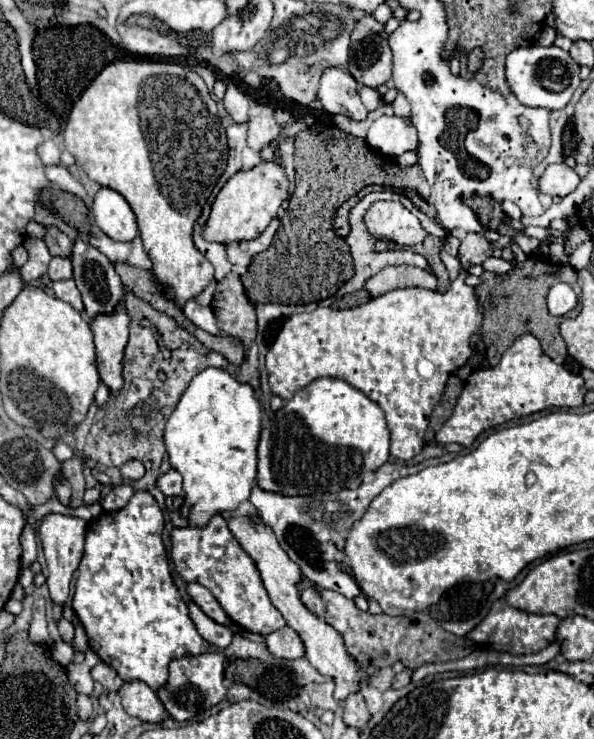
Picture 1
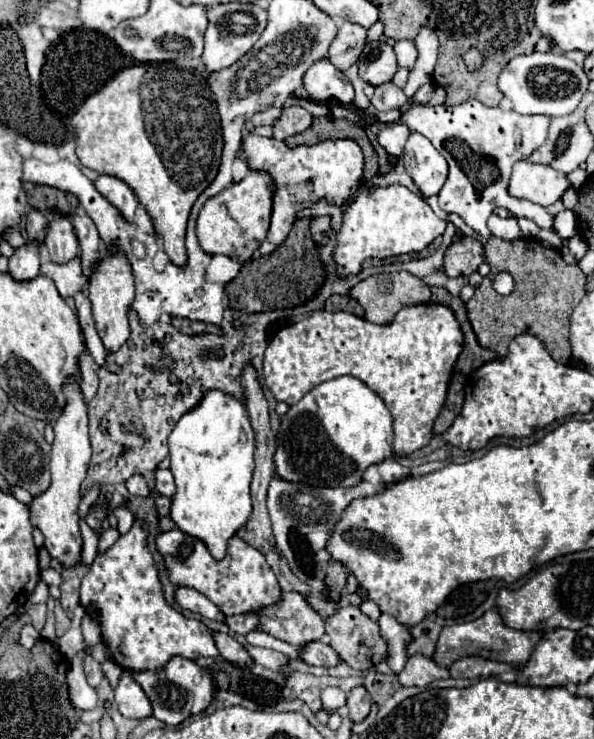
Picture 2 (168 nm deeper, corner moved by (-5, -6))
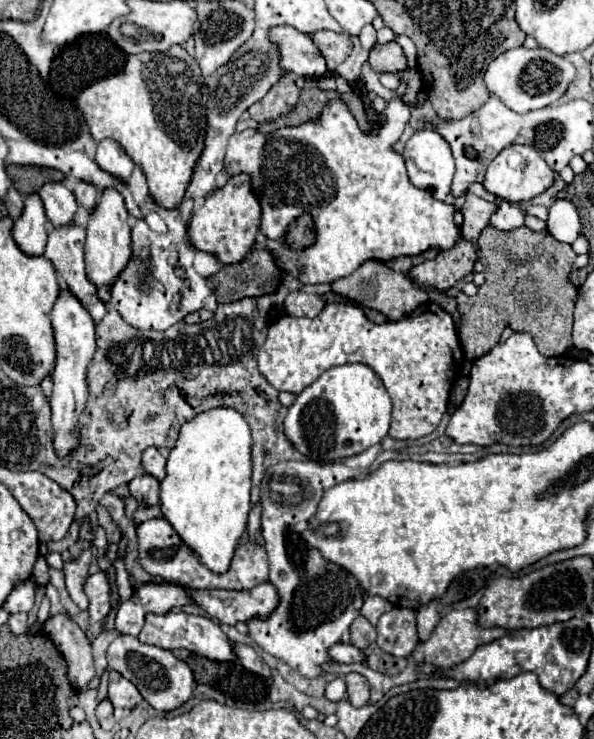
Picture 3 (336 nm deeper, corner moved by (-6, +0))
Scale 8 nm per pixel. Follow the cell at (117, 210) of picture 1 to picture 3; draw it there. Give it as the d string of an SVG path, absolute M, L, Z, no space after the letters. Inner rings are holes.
M102 140L98 144L96 164L104 172L110 172L112 176L118 176L118 180L126 180L126 184L130 182L134 162L128 158L128 154L114 140Z

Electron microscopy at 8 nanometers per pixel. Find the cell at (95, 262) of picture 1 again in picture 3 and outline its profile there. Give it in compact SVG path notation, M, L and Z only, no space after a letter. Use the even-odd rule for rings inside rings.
M76 182L72 192L74 192L74 196L76 196L76 202L78 202L82 208L86 208L88 212L92 212L92 210L96 208L100 192L98 192L92 184L86 184L86 182Z

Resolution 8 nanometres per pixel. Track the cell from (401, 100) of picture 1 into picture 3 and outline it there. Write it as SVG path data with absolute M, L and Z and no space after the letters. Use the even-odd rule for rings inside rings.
M418 130L406 142L402 156L410 182L444 202L454 176L454 156L446 140L434 130Z

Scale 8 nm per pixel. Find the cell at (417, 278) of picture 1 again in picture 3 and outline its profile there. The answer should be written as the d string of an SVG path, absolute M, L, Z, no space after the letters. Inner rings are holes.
M364 262L354 274L340 278L332 284L332 290L336 294L342 294L350 300L354 300L360 306L368 306L372 310L382 312L390 322L396 322L400 318L404 318L406 314L414 312L420 304L424 304L428 300L428 294L422 286L414 284L414 280L408 274L402 272L394 272L392 268L386 268L382 262Z

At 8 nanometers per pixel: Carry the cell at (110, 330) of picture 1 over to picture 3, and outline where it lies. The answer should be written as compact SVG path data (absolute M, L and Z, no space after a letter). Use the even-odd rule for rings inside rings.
M104 190L100 194L98 206L88 216L84 252L86 252L86 276L98 288L98 298L102 302L108 302L110 284L114 284L114 280L118 280L118 276L122 274L122 268L126 268L126 264L130 262L130 256L132 256L128 212L124 208L122 196L116 190Z

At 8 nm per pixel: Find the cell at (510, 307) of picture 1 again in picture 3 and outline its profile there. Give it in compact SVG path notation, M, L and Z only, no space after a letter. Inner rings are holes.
M486 226L478 238L478 258L486 264L486 282L472 298L464 294L456 296L458 310L462 314L460 340L466 350L466 358L478 360L480 356L488 354L498 344L502 328L510 328L514 332L528 332L544 356L562 356L572 346L572 310L578 296L576 286L570 284L570 270L576 260L576 252L570 248L570 244L558 242L546 230L532 232L530 228L522 226L514 232L502 232L494 226Z

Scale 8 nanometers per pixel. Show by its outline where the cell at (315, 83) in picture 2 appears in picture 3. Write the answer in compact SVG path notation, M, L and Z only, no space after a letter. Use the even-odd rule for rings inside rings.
M278 26L272 30L272 40L278 44L280 50L280 66L284 72L294 72L296 76L304 78L322 78L328 74L326 62L310 36L296 32L288 26Z

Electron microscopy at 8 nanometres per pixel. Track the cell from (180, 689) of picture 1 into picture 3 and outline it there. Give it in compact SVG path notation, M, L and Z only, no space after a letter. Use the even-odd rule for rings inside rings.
M120 634L108 646L108 666L120 672L124 678L128 678L140 690L144 700L158 712L172 712L180 708L186 700L192 698L194 688L196 688L194 672L184 660L178 660L170 650L142 644L134 636Z

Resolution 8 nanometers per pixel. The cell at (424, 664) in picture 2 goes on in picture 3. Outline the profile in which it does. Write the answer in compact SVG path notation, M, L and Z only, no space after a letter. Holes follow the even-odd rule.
M432 600L428 606L424 606L424 608L420 608L416 612L416 618L418 618L418 638L420 638L420 642L426 642L430 638L432 628L440 620L440 616L436 612L436 604L438 604L438 600Z

